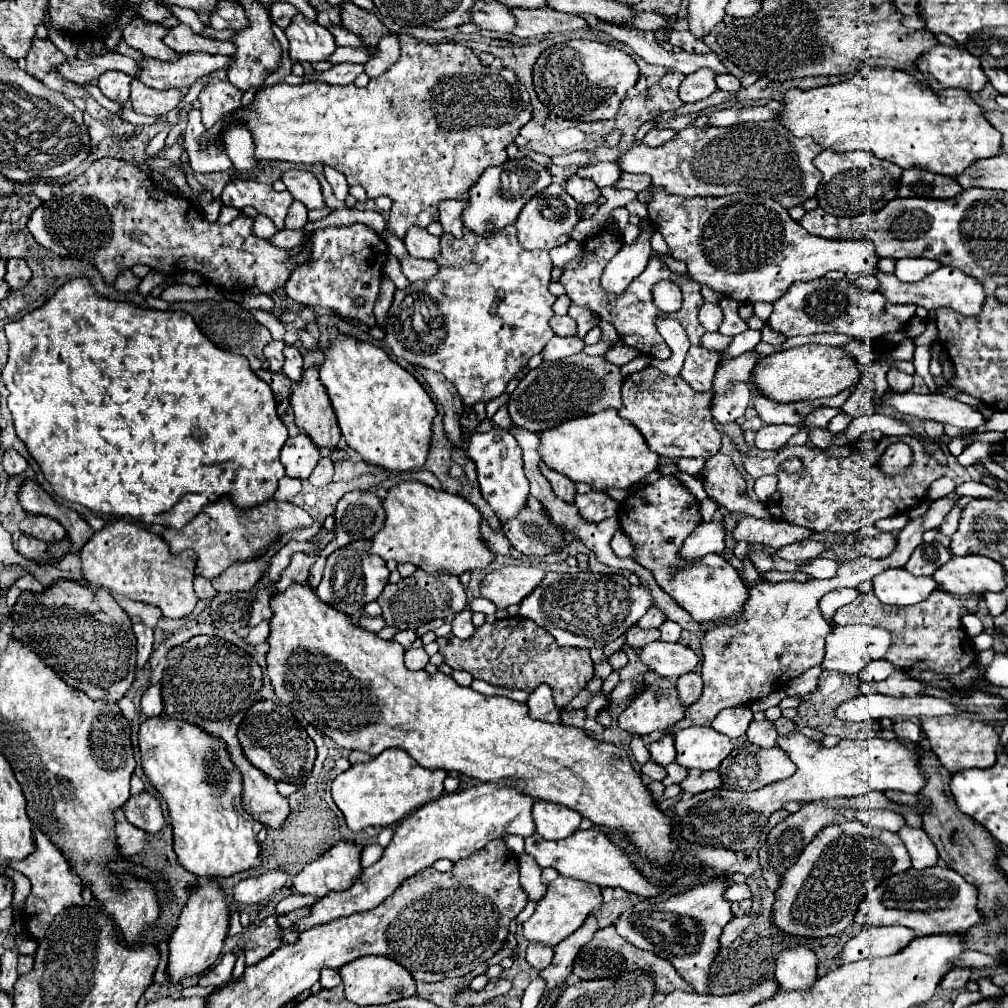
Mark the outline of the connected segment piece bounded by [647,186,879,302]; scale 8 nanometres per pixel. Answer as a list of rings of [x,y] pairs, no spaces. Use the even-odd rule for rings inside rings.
[[[651,186],[651,202],[649,220],[663,234],[669,254],[675,260],[683,260],[687,264],[687,274],[699,284],[707,284],[713,290],[723,292],[727,298],[737,302],[775,302],[779,300],[787,288],[801,280],[823,278],[829,270],[841,270],[845,274],[867,274],[877,268],[877,254],[873,242],[869,240],[825,240],[809,234],[803,226],[799,226],[779,202],[771,198],[759,198],[751,194],[733,194],[733,196],[695,196],[681,198],[661,190],[659,186]]]

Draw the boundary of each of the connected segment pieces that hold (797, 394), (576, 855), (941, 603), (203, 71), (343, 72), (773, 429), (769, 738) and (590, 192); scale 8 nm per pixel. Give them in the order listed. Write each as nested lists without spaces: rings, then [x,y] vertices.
[[[805,344],[799,348],[783,350],[761,358],[753,370],[753,384],[769,398],[777,402],[795,402],[795,400],[815,400],[823,396],[835,396],[847,388],[855,388],[863,370],[857,360],[839,346],[827,344]]]
[[[599,828],[591,830],[577,830],[565,840],[553,840],[547,842],[539,834],[533,834],[525,838],[525,854],[533,856],[541,868],[555,868],[561,876],[579,878],[585,882],[593,882],[597,886],[609,886],[609,888],[623,888],[625,892],[633,892],[645,898],[653,898],[661,894],[661,886],[655,886],[643,872],[639,872],[625,850],[615,844],[605,832]]]
[[[935,590],[925,602],[915,606],[887,606],[877,600],[875,594],[859,594],[855,602],[841,606],[835,612],[837,624],[875,624],[893,634],[893,646],[885,656],[899,666],[909,678],[917,678],[921,670],[933,670],[941,674],[957,674],[975,664],[973,644],[961,624],[965,614],[977,610],[977,600],[959,600],[953,594]]]
[[[121,42],[117,46],[117,52],[135,58],[141,68],[137,78],[155,90],[191,88],[199,78],[203,78],[215,70],[227,68],[233,62],[231,56],[211,56],[211,54],[203,54],[203,52],[183,54],[183,56],[179,56],[177,62],[155,62],[151,58],[143,58],[141,52],[133,50],[125,42]]]
[[[337,64],[331,70],[317,72],[315,76],[305,78],[305,80],[317,80],[317,82],[325,82],[325,84],[341,84],[341,86],[347,86],[347,84],[353,84],[353,80],[363,70],[365,70],[363,64]]]
[[[767,424],[757,432],[755,446],[759,450],[777,450],[777,448],[785,446],[789,442],[789,438],[795,436],[797,432],[799,432],[799,426],[789,426],[789,424],[773,426],[773,424]]]
[[[753,720],[749,724],[747,738],[749,738],[749,742],[753,742],[761,748],[771,748],[771,746],[777,746],[779,732],[775,730],[775,724],[771,720],[759,720],[759,722]]]
[[[571,176],[567,180],[567,192],[579,202],[579,204],[587,204],[587,202],[597,202],[601,192],[597,186],[593,186],[593,182],[583,180],[579,176]]]

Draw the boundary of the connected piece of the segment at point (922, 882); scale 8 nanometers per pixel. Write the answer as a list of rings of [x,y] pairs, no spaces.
[[[911,868],[887,878],[875,890],[871,890],[861,902],[855,914],[855,922],[861,926],[901,924],[915,930],[917,936],[967,932],[971,926],[981,922],[981,914],[977,910],[977,888],[951,868]]]

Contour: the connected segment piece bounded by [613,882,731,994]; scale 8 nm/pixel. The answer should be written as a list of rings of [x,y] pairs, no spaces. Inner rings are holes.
[[[709,882],[707,886],[695,886],[661,902],[639,902],[627,908],[613,926],[617,934],[633,946],[669,960],[679,976],[695,988],[695,992],[708,994],[711,962],[719,946],[721,930],[731,918],[731,902],[723,900],[723,892],[725,882]]]

